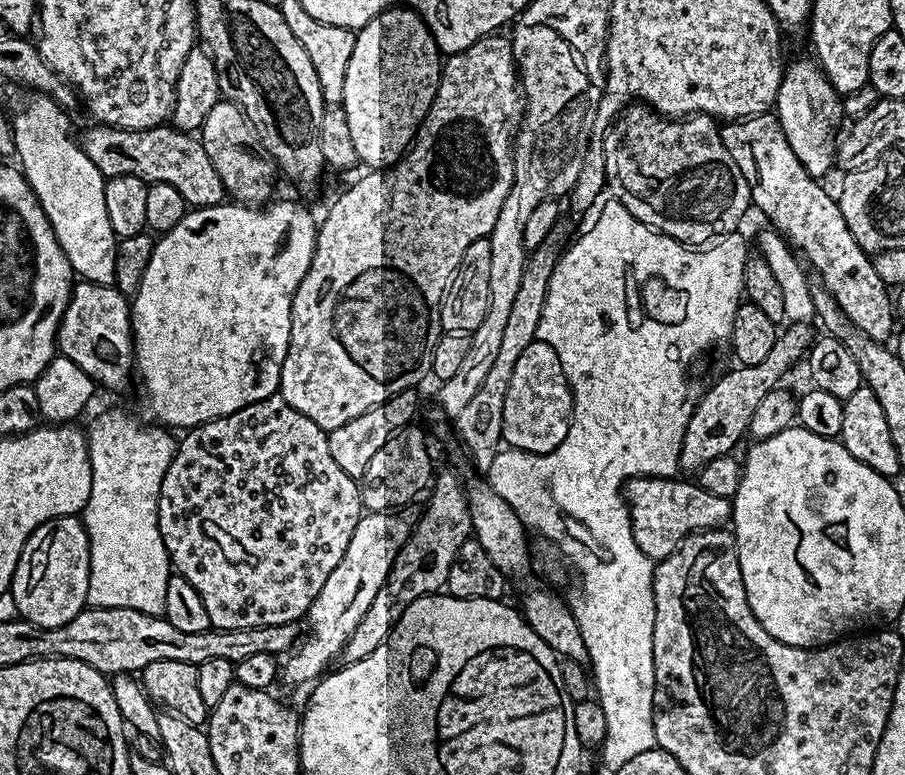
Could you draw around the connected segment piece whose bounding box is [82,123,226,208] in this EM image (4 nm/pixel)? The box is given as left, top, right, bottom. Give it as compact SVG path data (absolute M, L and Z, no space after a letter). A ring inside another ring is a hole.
M97 123L82 136L82 151L104 177L133 176L142 178L148 184L166 182L182 194L189 206L205 208L225 203L226 193L222 178L218 178L218 170L214 170L214 162L210 162L206 150L193 133L181 132L175 126L158 128L112 128L108 124Z

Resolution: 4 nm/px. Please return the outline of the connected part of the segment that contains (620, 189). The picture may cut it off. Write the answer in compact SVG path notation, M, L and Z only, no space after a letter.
M633 102L616 117L603 135L604 179L609 193L638 222L674 238L679 244L704 246L723 238L741 227L740 219L752 204L752 191L738 170L738 162L730 158L730 150L720 137L717 121L711 116L662 116L643 102Z

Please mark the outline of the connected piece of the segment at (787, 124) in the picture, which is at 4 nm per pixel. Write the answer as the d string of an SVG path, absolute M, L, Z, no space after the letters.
M815 59L796 60L787 65L782 86L778 90L778 98L774 115L780 120L782 130L788 136L790 150L798 154L798 162L806 170L806 174L824 178L828 171L833 171L836 162L836 149L840 120L845 119L841 93L822 71Z

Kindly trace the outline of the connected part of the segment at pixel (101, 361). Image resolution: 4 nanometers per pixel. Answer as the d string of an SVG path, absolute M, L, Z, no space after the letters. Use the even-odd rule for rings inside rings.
M81 279L72 288L66 310L56 331L59 355L82 368L102 389L124 388L134 376L134 341L132 338L132 310L129 297L115 285L94 283Z

